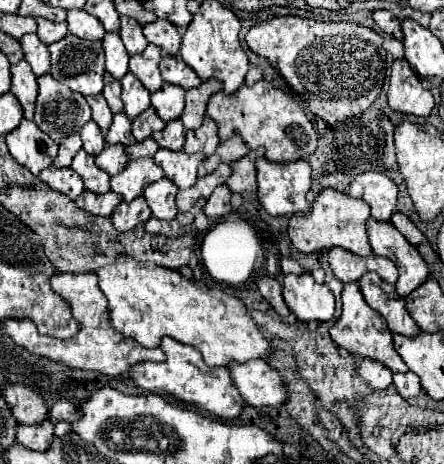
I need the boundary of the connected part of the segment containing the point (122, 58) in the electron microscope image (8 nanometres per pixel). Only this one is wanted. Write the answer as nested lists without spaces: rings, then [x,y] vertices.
[[[106,33],[102,39],[104,55],[106,55],[106,71],[114,79],[122,79],[128,73],[128,51],[122,45],[122,39],[118,33]]]

